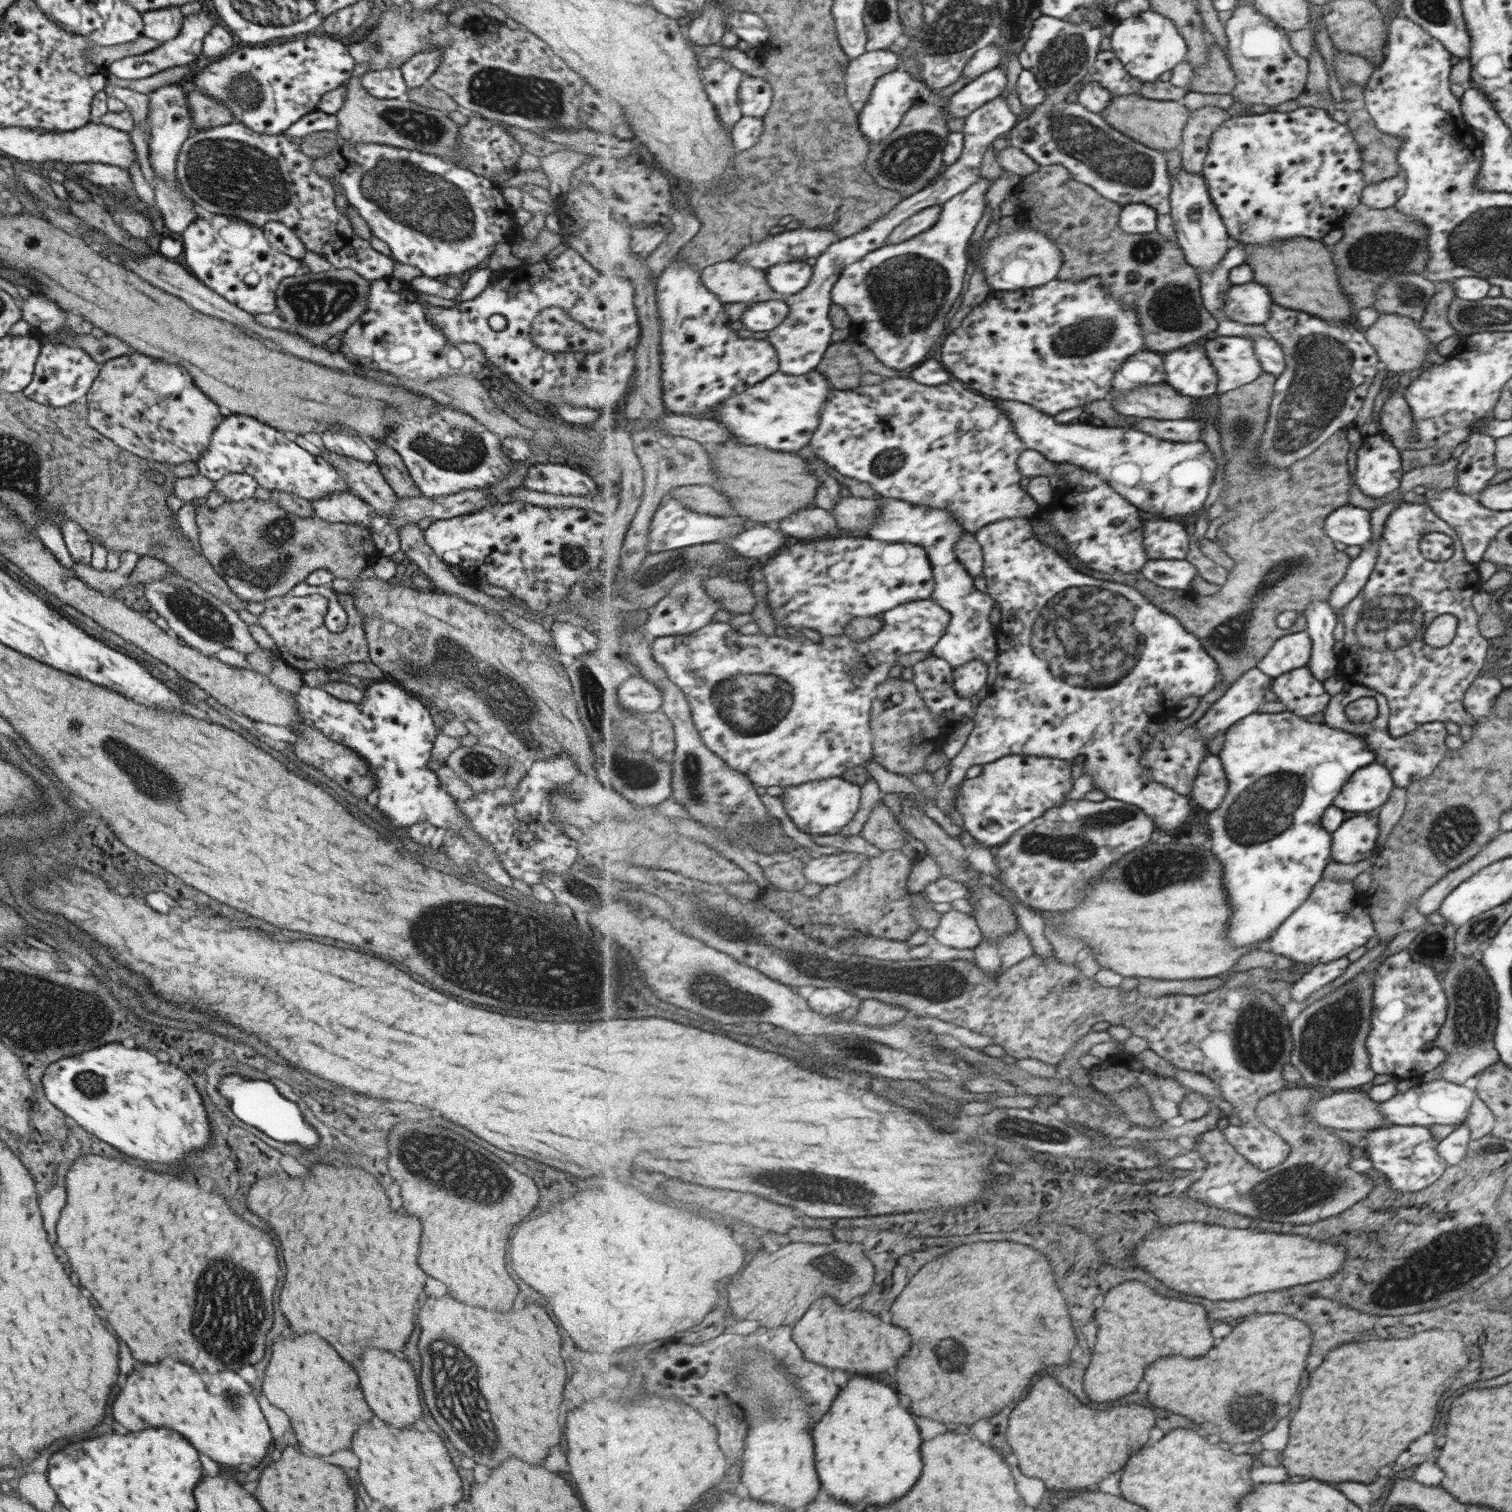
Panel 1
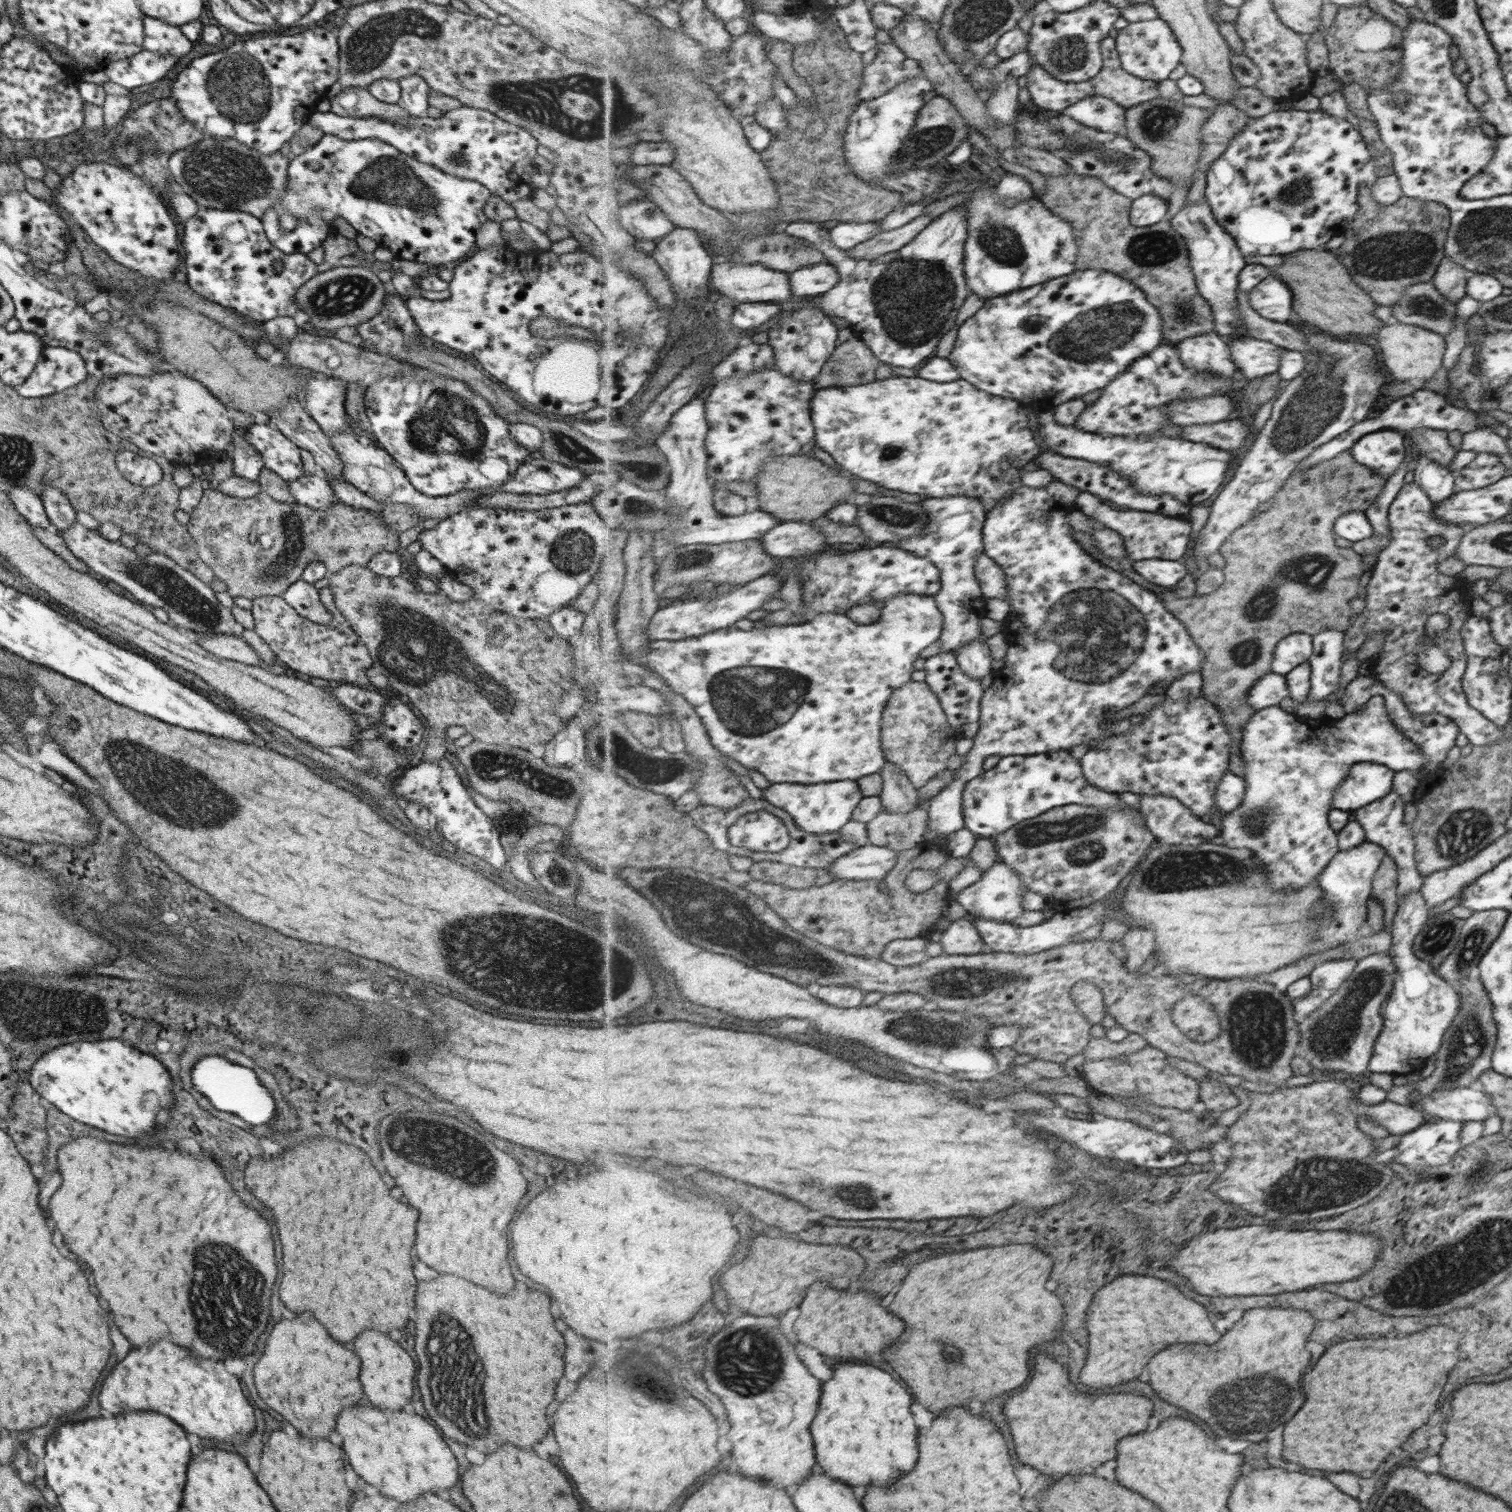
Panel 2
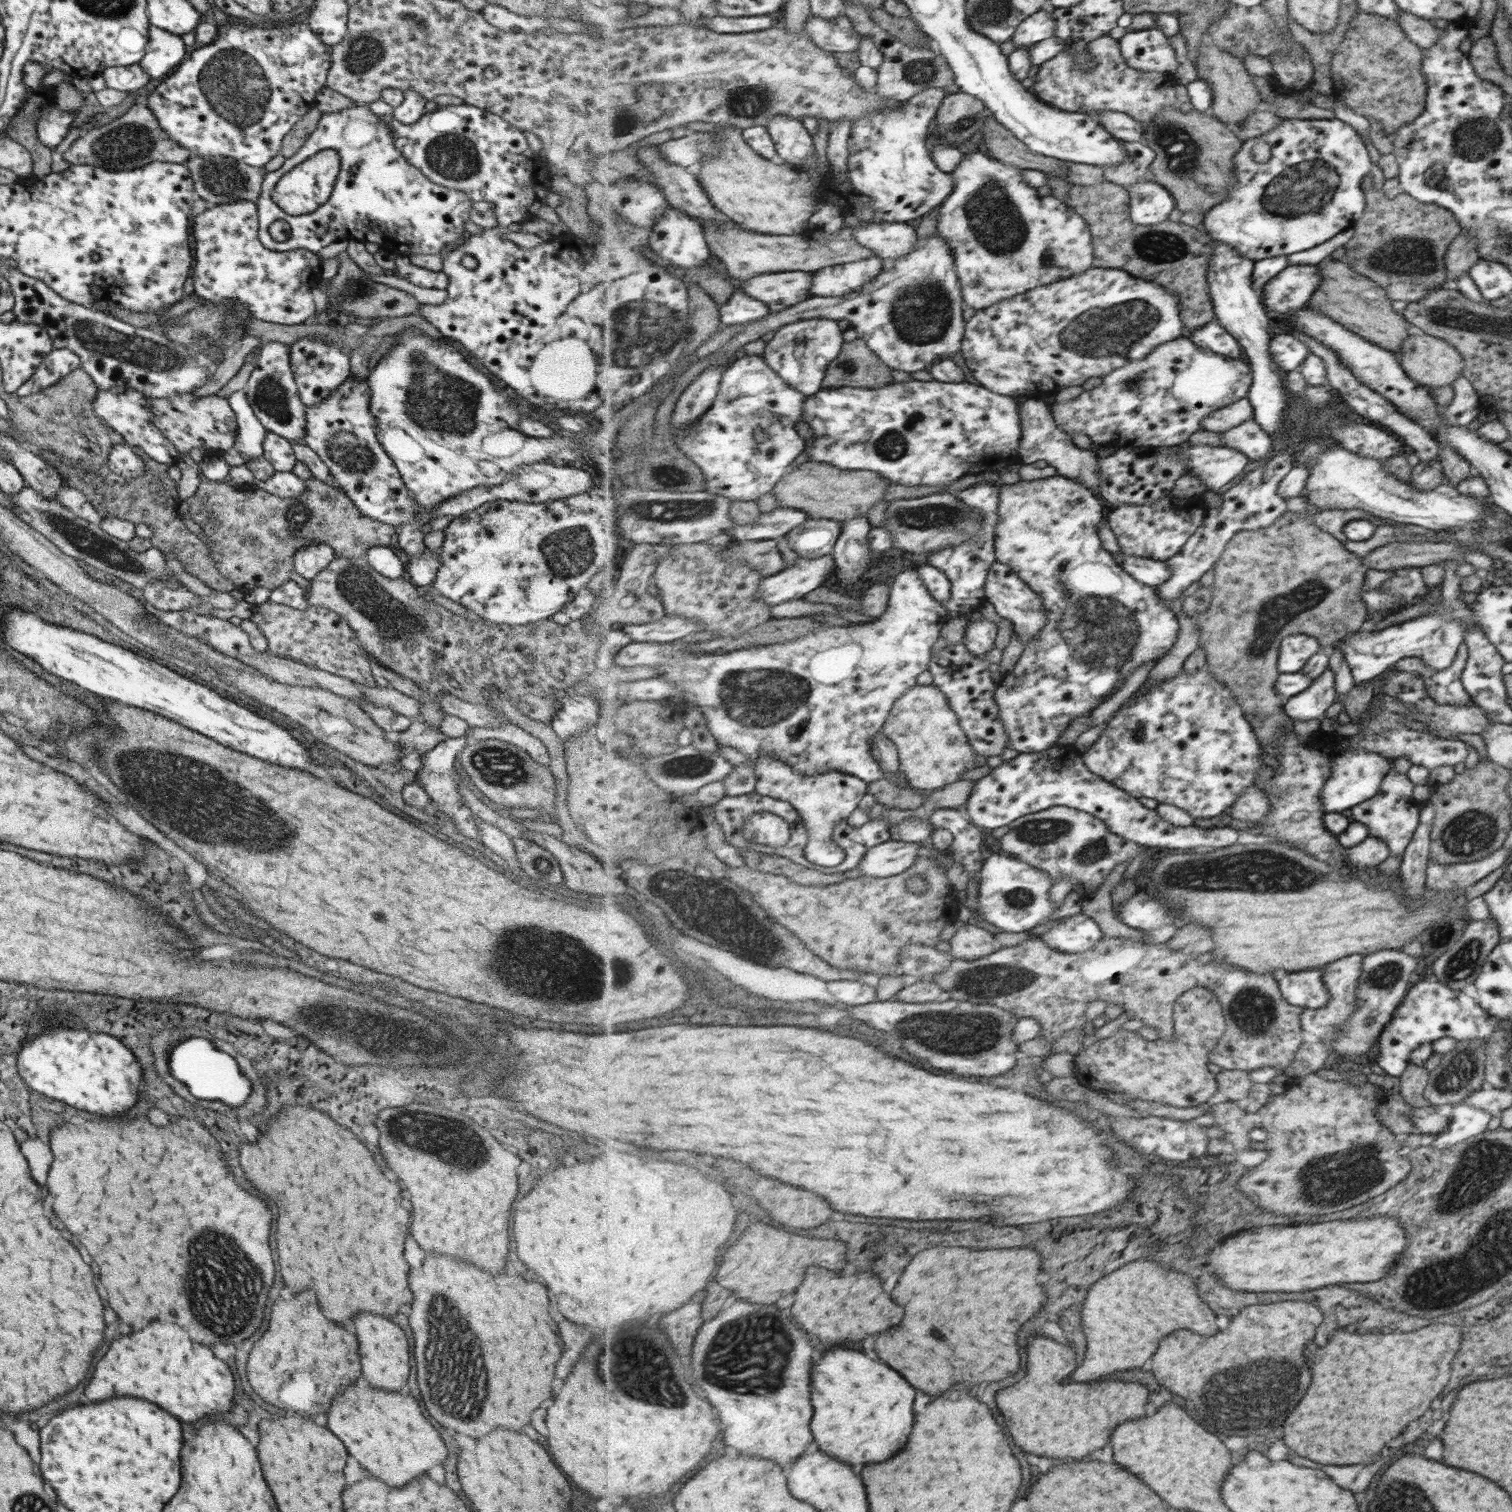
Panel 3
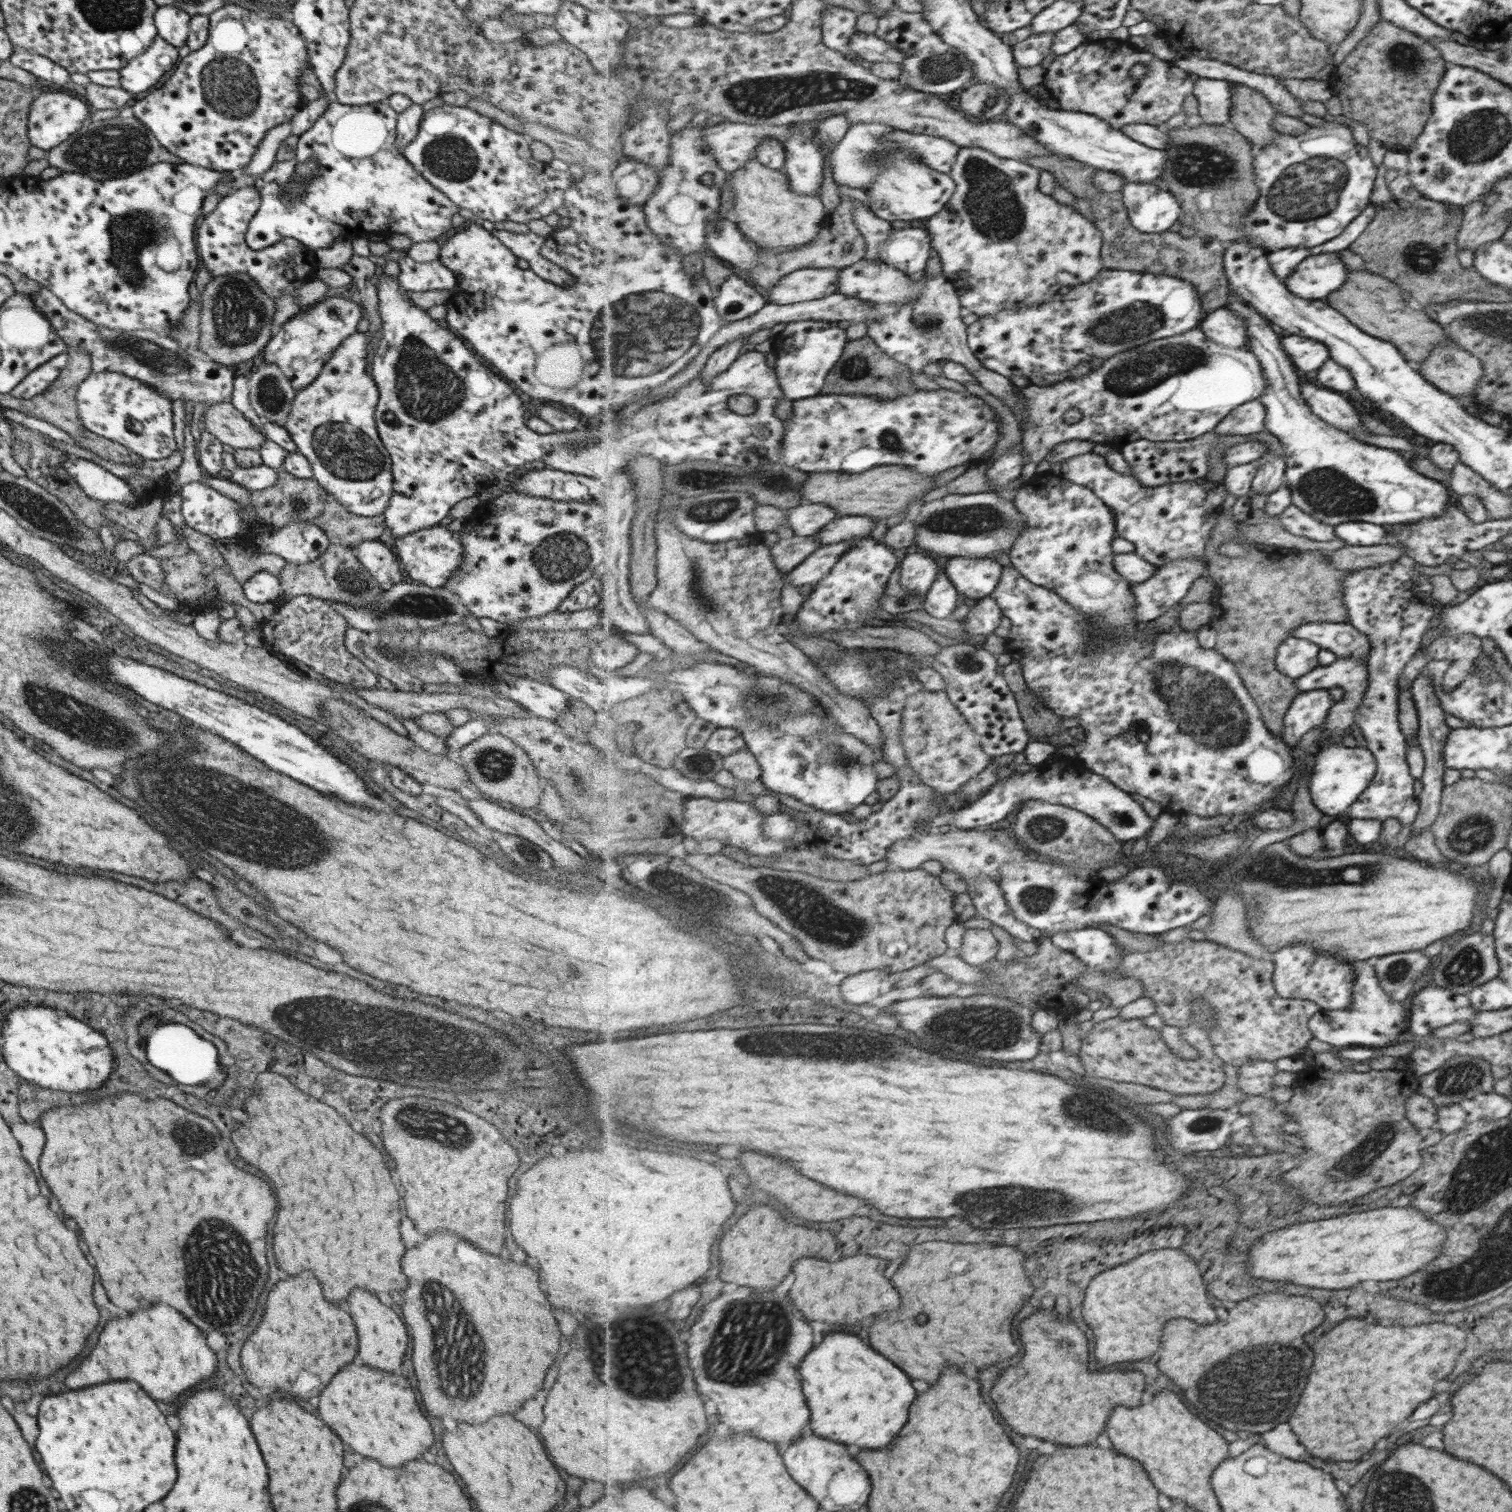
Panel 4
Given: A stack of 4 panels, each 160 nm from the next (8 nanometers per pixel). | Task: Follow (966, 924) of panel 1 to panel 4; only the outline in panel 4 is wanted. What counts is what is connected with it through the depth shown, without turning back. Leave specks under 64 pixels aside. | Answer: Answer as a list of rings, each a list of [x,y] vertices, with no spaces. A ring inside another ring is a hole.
[[[967,929],[958,955],[973,966],[982,966],[997,958],[999,939],[990,929]]]

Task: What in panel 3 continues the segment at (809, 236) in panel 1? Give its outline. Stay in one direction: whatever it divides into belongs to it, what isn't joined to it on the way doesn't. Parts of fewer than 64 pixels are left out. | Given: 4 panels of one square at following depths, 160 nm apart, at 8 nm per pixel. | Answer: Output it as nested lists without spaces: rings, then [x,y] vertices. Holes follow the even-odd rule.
[[[901,222],[871,223],[852,228],[852,232],[862,246],[873,250],[875,257],[883,260],[903,258],[915,252],[915,246],[919,242],[915,228]]]

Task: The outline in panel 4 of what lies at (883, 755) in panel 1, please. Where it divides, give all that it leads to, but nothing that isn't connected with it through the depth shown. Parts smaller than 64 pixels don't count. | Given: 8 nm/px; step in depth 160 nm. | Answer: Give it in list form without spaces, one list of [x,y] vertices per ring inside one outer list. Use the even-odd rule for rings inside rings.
[[[946,691],[915,694],[903,710],[901,726],[903,748],[911,769],[921,777],[923,784],[937,792],[955,793],[982,774],[992,762],[993,757],[983,750],[979,734],[951,702]]]

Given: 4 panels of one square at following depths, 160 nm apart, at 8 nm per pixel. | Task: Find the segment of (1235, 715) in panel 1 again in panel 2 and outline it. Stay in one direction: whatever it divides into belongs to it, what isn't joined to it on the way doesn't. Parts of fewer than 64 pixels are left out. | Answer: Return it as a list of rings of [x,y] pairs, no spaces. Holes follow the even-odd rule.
[[[1267,673],[1250,690],[1251,696],[1247,698],[1247,703],[1255,712],[1267,709],[1271,706],[1278,706],[1281,699],[1290,696],[1287,687],[1287,679],[1284,675]]]

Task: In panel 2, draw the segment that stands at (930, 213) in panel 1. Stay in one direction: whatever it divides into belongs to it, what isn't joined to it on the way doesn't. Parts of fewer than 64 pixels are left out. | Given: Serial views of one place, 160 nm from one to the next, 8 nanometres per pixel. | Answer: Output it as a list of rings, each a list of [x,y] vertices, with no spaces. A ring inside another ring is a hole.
[[[925,213],[909,225],[889,232],[883,231],[877,237],[848,250],[848,254],[853,259],[876,260],[881,256],[885,256],[885,254],[889,254],[889,252],[896,252],[907,246],[923,230],[926,230],[932,222],[931,216],[927,216]]]

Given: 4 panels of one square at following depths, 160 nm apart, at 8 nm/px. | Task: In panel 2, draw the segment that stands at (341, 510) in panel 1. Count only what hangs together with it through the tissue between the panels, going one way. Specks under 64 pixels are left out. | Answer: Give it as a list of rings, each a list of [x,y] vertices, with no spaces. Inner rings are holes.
[[[318,473],[303,475],[291,482],[287,482],[289,494],[293,496],[295,503],[314,508],[315,510],[327,510],[333,501],[333,490],[325,478]]]

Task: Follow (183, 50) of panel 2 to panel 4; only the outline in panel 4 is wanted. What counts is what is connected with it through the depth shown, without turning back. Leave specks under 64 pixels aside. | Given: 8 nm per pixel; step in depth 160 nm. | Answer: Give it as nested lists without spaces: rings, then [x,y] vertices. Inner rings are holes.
[[[155,35],[152,43],[137,58],[120,68],[120,86],[133,96],[155,86],[179,61],[177,49]]]

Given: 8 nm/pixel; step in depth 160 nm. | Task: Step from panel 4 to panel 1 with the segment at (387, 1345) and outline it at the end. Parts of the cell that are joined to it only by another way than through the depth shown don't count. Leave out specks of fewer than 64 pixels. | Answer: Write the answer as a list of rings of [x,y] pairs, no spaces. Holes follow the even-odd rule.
[[[367,1348],[361,1356],[357,1376],[359,1376],[359,1388],[363,1392],[363,1398],[379,1420],[387,1422],[393,1428],[409,1428],[415,1424],[415,1421],[421,1419],[417,1380],[413,1376],[411,1366],[405,1360],[397,1360],[389,1352]]]

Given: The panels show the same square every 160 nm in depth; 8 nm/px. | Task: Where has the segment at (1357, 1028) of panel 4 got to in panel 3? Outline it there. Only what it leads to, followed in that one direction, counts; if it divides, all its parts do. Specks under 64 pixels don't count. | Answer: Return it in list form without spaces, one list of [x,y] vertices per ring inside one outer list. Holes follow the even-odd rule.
[[[1350,954],[1349,957],[1343,957],[1339,961],[1331,961],[1329,964],[1323,965],[1320,968],[1324,972],[1326,990],[1329,990],[1329,1001],[1326,1002],[1326,1005],[1314,1009],[1304,1008],[1300,1018],[1302,1029],[1315,1035],[1321,1042],[1336,1039],[1340,1024],[1354,1011],[1357,978],[1358,974],[1362,972],[1361,960],[1362,955]]]

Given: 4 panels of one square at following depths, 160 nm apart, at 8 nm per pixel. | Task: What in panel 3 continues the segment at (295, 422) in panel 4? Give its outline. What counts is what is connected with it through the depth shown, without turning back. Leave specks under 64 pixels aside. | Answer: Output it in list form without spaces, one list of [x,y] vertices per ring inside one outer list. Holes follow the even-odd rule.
[[[348,374],[336,390],[319,404],[305,406],[302,439],[317,453],[334,478],[335,486],[361,514],[392,527],[400,526],[414,520],[420,508],[413,498],[409,498],[398,470],[375,436],[377,424],[368,410],[369,397],[366,378]]]

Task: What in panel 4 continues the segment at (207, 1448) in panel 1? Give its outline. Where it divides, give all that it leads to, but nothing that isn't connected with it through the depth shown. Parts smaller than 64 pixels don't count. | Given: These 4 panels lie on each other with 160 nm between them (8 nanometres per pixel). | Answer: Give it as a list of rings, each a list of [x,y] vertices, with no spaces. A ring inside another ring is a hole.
[[[157,1304],[141,1308],[127,1318],[113,1318],[101,1330],[97,1344],[75,1374],[67,1374],[67,1388],[87,1388],[109,1380],[131,1380],[137,1382],[153,1400],[178,1402],[181,1392],[199,1386],[209,1380],[217,1368],[215,1354],[205,1346],[205,1336],[189,1324],[179,1312],[169,1306]]]

